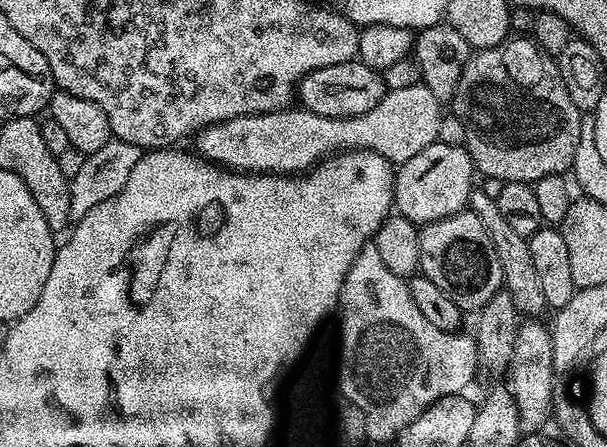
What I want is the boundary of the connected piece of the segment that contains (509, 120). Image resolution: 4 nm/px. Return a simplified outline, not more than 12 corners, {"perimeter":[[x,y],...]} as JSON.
{"perimeter":[[523,34],[472,51],[453,115],[476,173],[572,167],[581,113]]}

